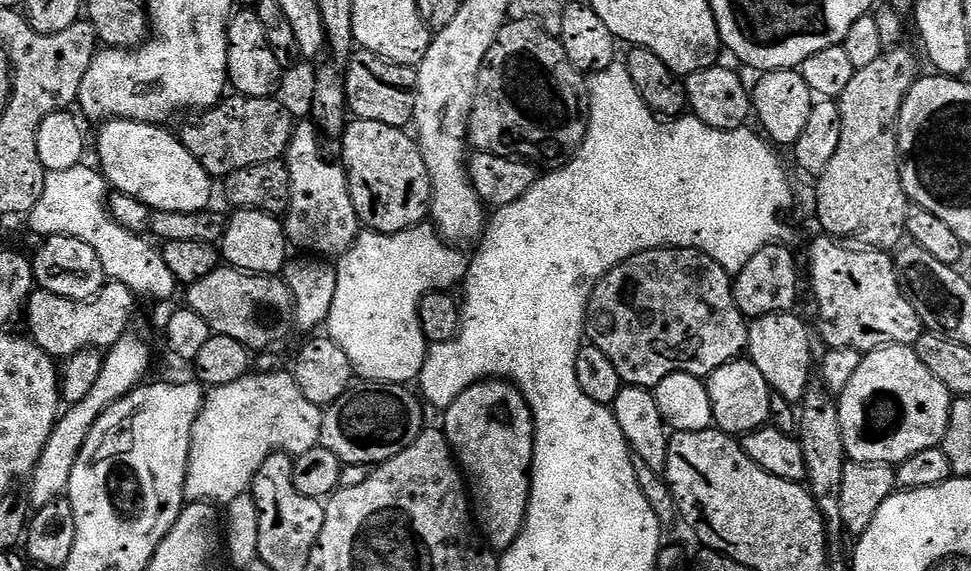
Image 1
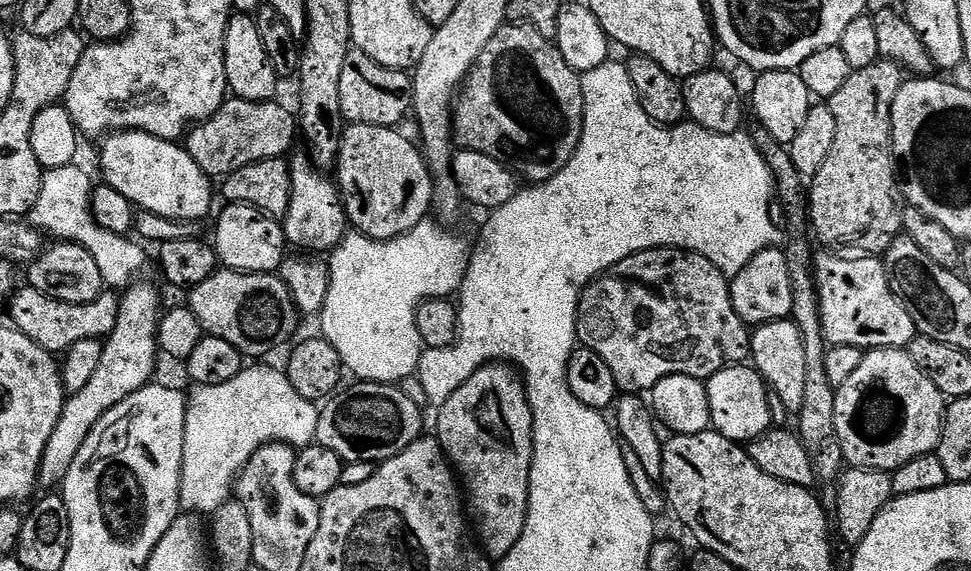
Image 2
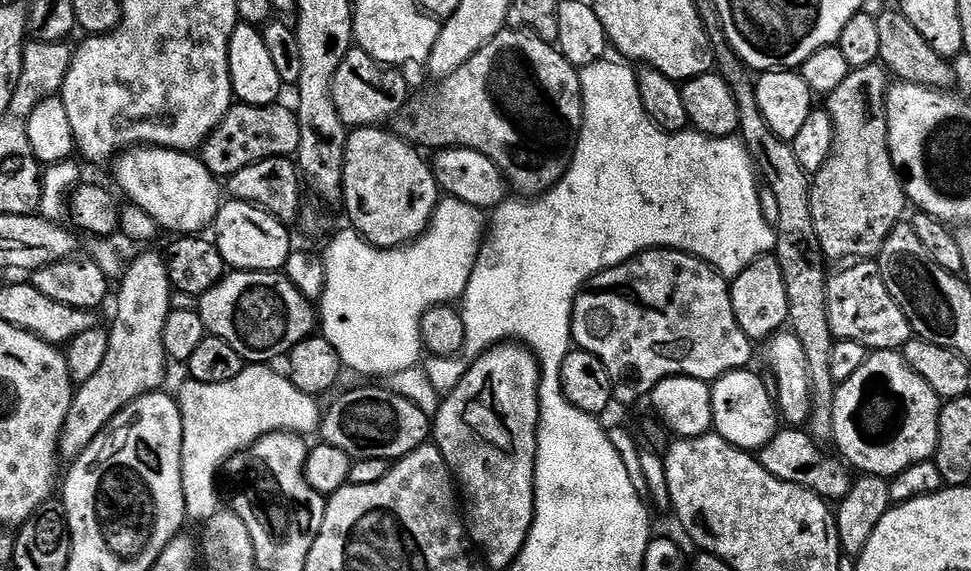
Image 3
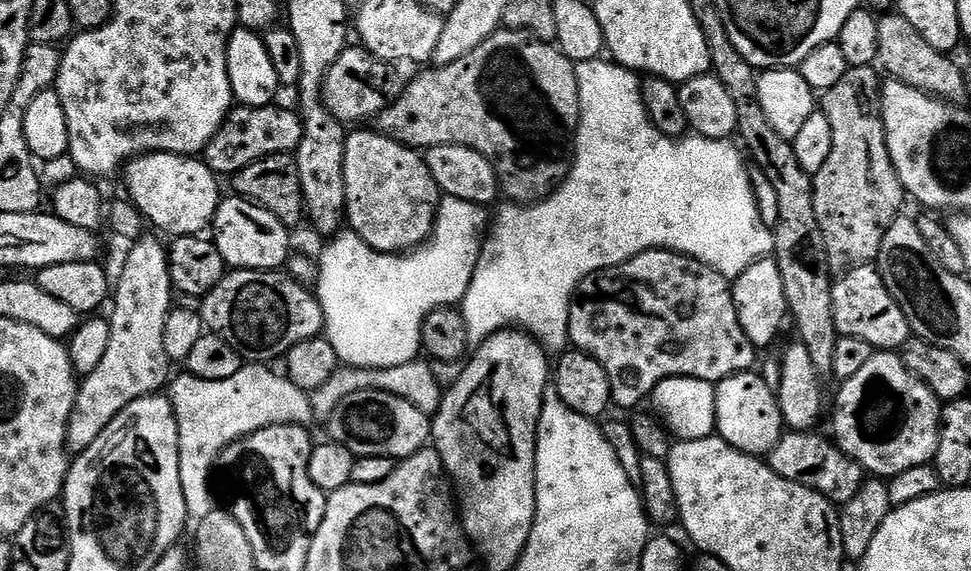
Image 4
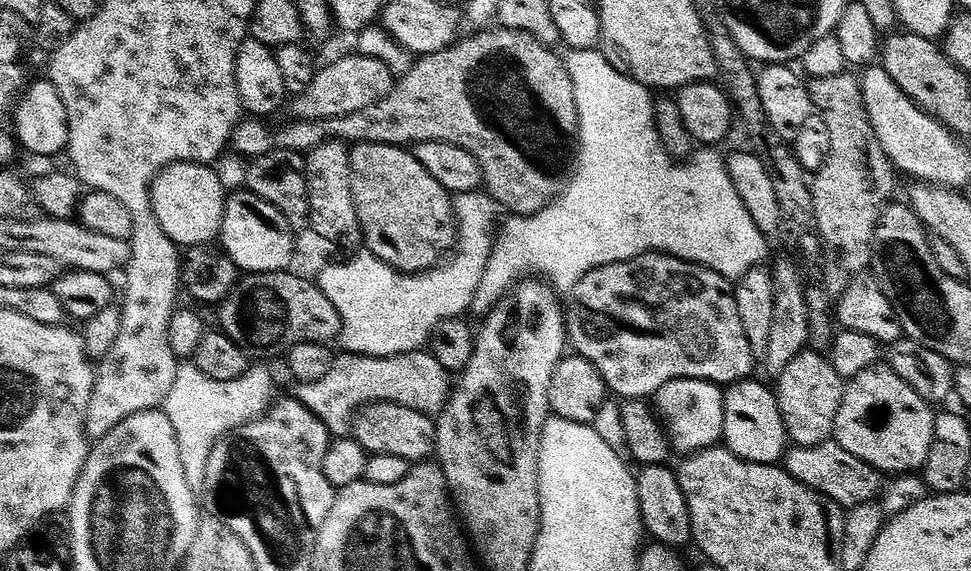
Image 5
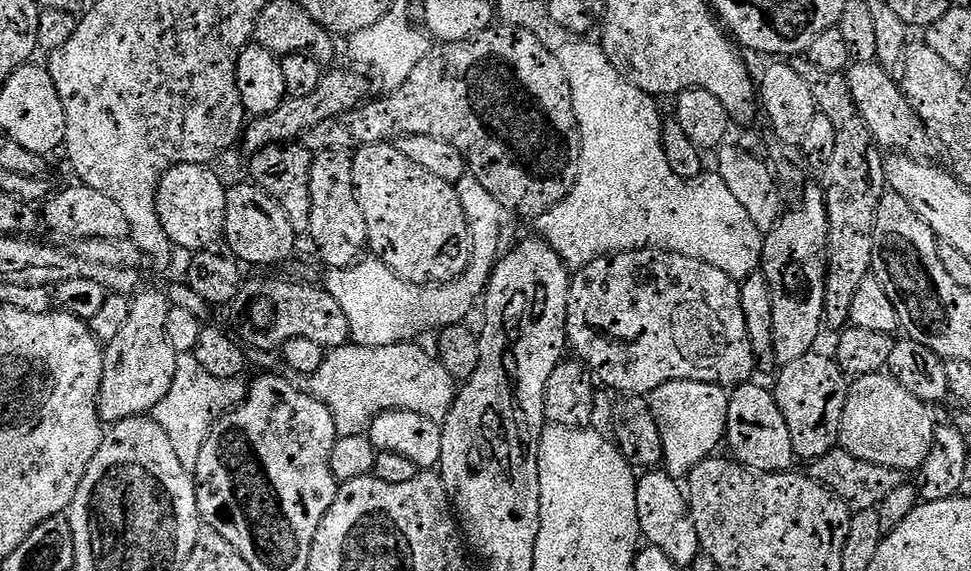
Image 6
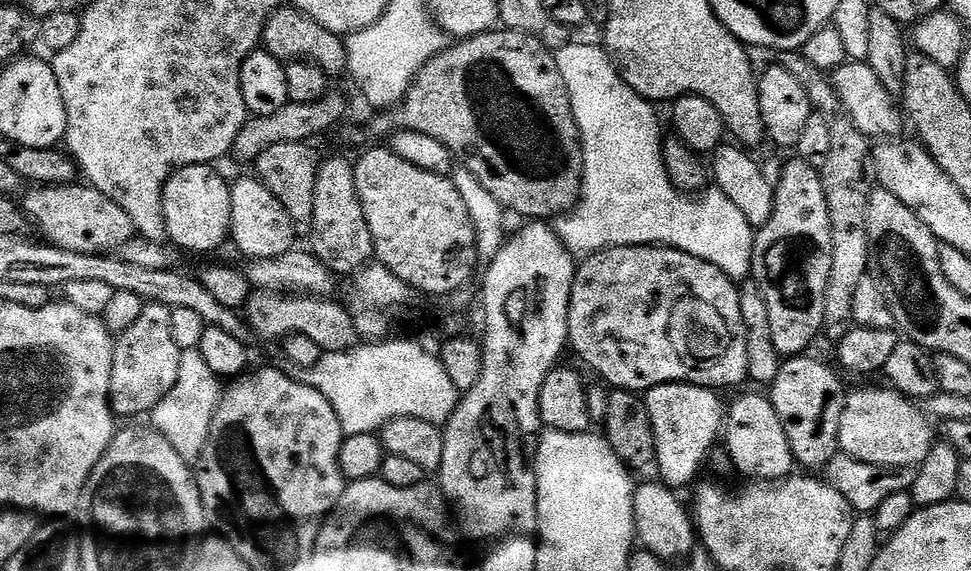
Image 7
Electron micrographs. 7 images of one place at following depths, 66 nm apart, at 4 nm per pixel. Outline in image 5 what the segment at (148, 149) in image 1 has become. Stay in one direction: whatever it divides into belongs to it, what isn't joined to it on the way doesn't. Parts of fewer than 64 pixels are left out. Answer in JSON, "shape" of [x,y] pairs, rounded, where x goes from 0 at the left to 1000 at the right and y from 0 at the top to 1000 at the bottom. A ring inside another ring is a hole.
{"shape":[[[177,287],[169,296],[157,322],[157,366],[167,389],[167,403],[186,436],[203,434],[205,427],[217,429],[227,412],[227,398],[231,387],[233,335],[227,308],[217,292],[209,287]]]}

